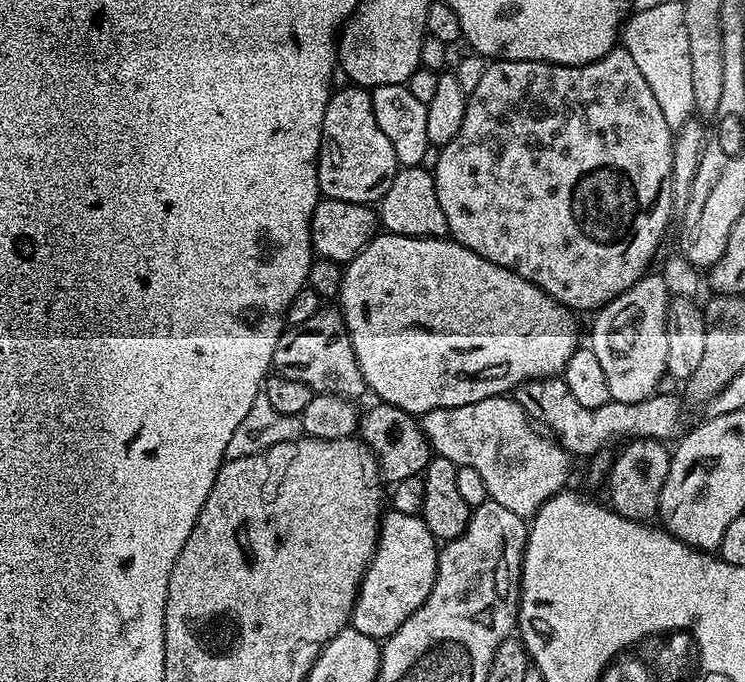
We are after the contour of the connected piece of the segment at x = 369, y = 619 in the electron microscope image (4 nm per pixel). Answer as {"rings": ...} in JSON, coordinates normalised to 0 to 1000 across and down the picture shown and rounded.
{"rings":[[[517,749],[510,765],[510,787],[505,796],[505,811],[501,812],[483,855],[483,870],[478,872],[470,919],[481,924],[481,930],[491,930],[506,941],[514,941],[529,931],[534,918],[540,918],[540,912],[545,912],[545,906],[550,906],[550,900],[556,900],[556,894],[561,894],[561,889],[566,889],[566,883],[577,877],[577,865],[583,865],[585,852],[589,817],[591,804],[585,784],[580,782],[577,771],[572,771],[568,755]]]}

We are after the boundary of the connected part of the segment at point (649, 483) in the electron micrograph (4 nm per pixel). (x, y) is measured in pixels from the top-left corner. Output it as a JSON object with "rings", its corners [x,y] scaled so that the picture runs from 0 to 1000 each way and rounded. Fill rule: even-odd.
{"rings":[[[848,642],[839,651],[843,652],[832,664],[826,664],[821,683],[816,688],[815,732],[821,746],[835,754],[835,760],[870,765],[885,752],[889,713],[894,707],[894,698],[899,695],[902,664],[898,652],[889,645]]]}

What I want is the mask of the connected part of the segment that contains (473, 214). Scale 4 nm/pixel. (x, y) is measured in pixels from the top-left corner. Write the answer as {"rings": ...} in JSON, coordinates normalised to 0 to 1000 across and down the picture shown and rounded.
{"rings":[[[836,67],[819,72],[808,85],[803,85],[791,94],[734,94],[726,88],[660,88],[656,95],[656,100],[640,114],[639,125],[631,129],[627,136],[628,154],[626,155],[626,173],[620,173],[620,191],[615,191],[615,196],[609,196],[605,208],[589,218],[591,230],[585,235],[585,246],[583,245],[583,273],[588,284],[588,302],[593,302],[593,314],[599,314],[601,346],[611,352],[613,358],[636,367],[636,372],[642,372],[647,378],[652,378],[679,396],[693,399],[701,408],[706,408],[717,419],[722,419],[729,425],[738,437],[744,437],[764,455],[772,455],[774,459],[789,456],[793,459],[796,455],[804,455],[820,443],[826,434],[835,431],[866,405],[871,397],[870,386],[879,378],[881,368],[886,364],[886,350],[890,349],[891,339],[897,334],[897,321],[901,320],[902,311],[905,312],[902,298],[902,207],[905,192],[894,182],[893,169],[889,167],[889,160],[883,155],[883,148],[878,144],[871,122],[867,120],[867,114],[856,103],[855,92],[851,91],[851,87]]]}

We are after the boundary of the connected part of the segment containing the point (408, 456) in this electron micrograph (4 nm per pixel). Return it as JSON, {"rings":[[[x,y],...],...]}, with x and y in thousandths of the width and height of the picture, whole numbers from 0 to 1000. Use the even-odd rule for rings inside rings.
{"rings":[[[514,589],[501,594],[501,598],[483,604],[481,639],[505,667],[511,699],[522,711],[529,711],[540,707],[540,701],[565,696],[572,682],[580,676],[583,664],[572,636],[564,629],[564,616],[534,595],[523,595]]]}

